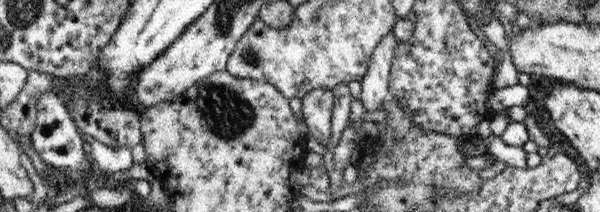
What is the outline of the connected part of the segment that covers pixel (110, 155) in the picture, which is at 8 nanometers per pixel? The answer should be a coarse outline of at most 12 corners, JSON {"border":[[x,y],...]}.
{"border":[[78,130],[91,145],[90,159],[109,174],[127,171],[133,162],[130,147],[111,148]]}

